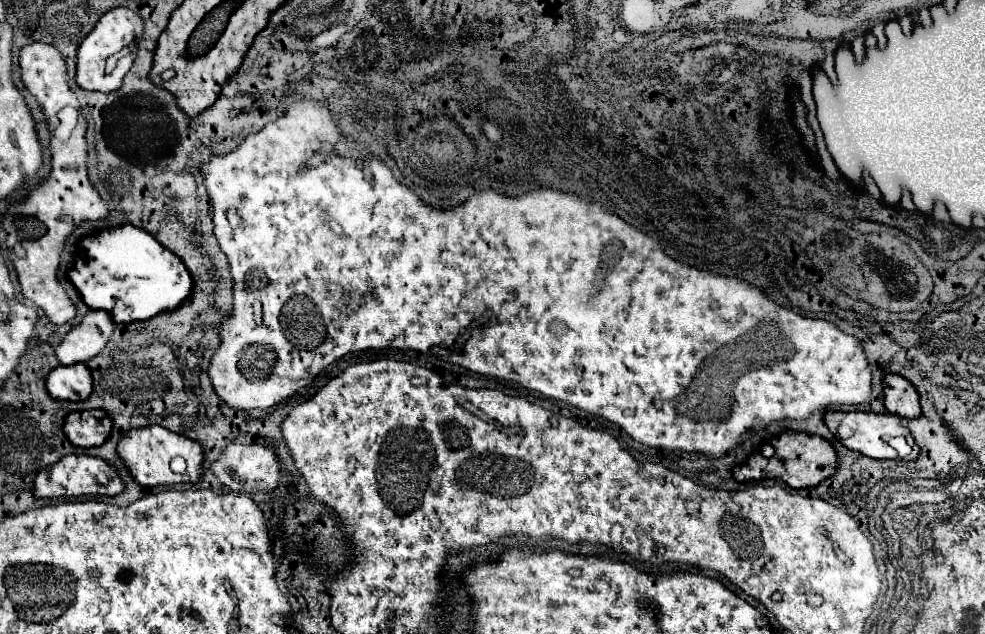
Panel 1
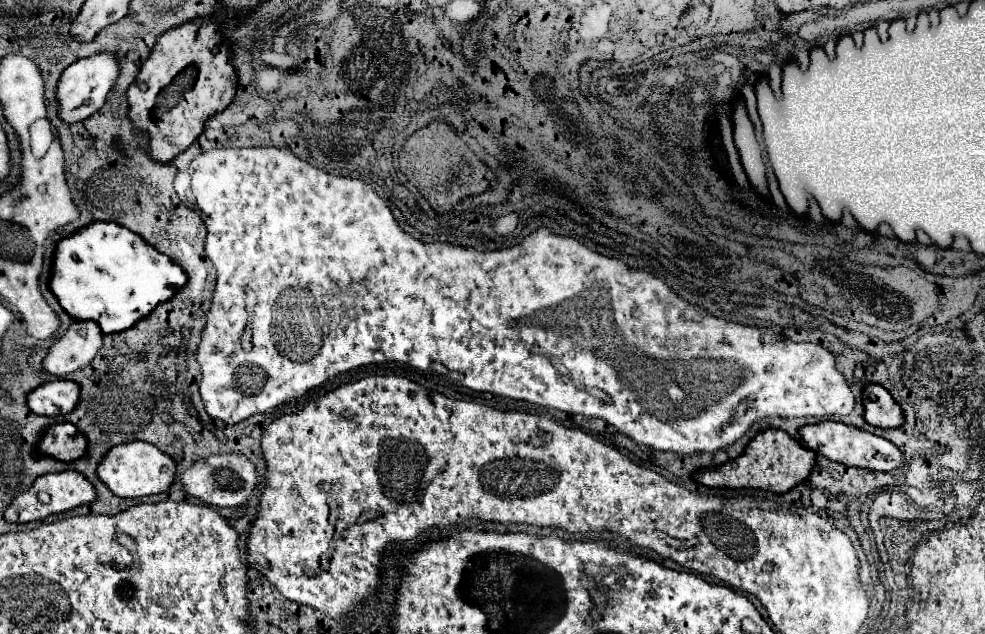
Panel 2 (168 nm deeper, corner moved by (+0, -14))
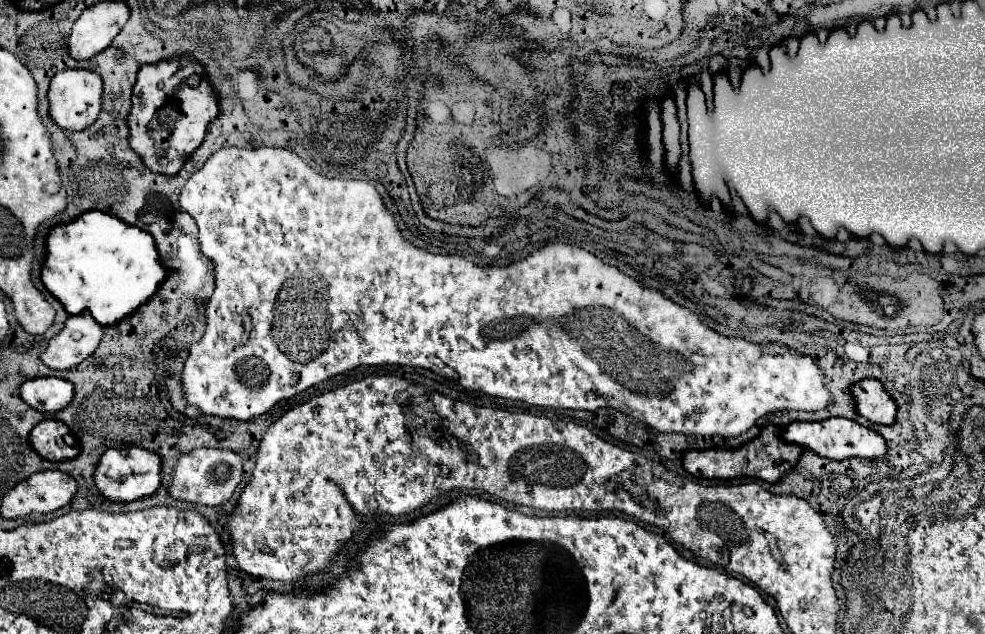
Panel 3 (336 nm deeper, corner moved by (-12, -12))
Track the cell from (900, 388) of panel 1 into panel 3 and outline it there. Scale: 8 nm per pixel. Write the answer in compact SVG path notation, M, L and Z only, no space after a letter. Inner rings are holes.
M860 380L852 384L856 412L870 422L890 424L896 420L896 404L878 380Z

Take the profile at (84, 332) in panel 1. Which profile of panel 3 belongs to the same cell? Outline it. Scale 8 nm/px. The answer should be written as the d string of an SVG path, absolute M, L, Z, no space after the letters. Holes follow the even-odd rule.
M90 314L70 316L64 328L48 342L40 358L52 370L68 370L92 356L100 338L102 328Z

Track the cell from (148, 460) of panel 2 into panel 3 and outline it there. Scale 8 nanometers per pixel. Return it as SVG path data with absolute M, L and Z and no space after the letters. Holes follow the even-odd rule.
M144 448L106 450L94 470L94 482L100 494L112 502L132 502L142 496L150 496L160 488L160 456ZM126 474L126 482L120 484L118 476Z

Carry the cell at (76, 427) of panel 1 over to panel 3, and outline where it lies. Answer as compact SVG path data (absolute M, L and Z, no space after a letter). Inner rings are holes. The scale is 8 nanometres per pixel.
M44 420L34 426L28 440L32 442L32 448L42 454L44 460L68 460L78 456L78 446L68 446L64 442L64 436L68 432L68 426L64 426L58 420Z

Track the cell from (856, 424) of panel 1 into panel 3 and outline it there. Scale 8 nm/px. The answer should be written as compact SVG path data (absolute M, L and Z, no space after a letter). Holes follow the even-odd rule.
M828 418L822 422L798 422L796 420L782 428L782 438L786 442L796 442L802 448L810 448L812 452L824 458L832 458L832 460L844 460L848 456L858 456L858 458L884 458L886 456L884 438L878 432L848 418Z

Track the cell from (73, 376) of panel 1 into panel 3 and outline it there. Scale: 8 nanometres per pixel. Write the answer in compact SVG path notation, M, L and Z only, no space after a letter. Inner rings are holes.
M42 376L22 382L20 398L40 412L58 412L70 404L74 396L74 386L68 380Z

